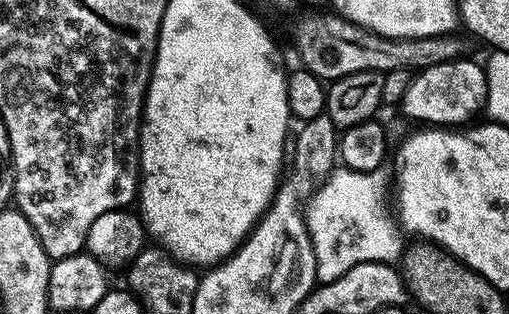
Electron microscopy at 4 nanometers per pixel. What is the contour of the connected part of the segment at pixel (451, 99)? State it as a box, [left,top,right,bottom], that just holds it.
[399,57,487,125]

